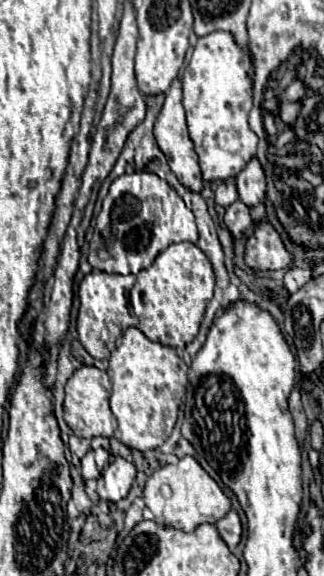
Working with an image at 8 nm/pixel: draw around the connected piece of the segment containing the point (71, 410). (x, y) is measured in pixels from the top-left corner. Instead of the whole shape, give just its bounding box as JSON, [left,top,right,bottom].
[65,366,117,439]

